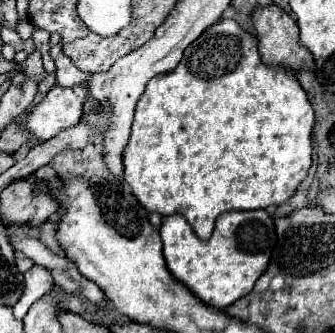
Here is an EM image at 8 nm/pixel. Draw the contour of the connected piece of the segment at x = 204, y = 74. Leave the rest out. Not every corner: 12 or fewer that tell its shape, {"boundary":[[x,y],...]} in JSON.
{"boundary":[[221,20],[149,80],[123,152],[209,240],[307,176],[313,108]]}

